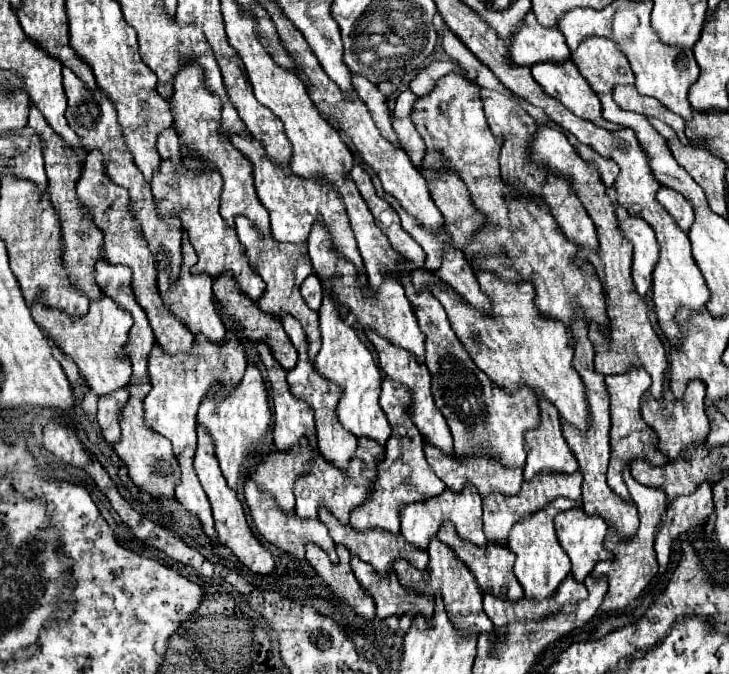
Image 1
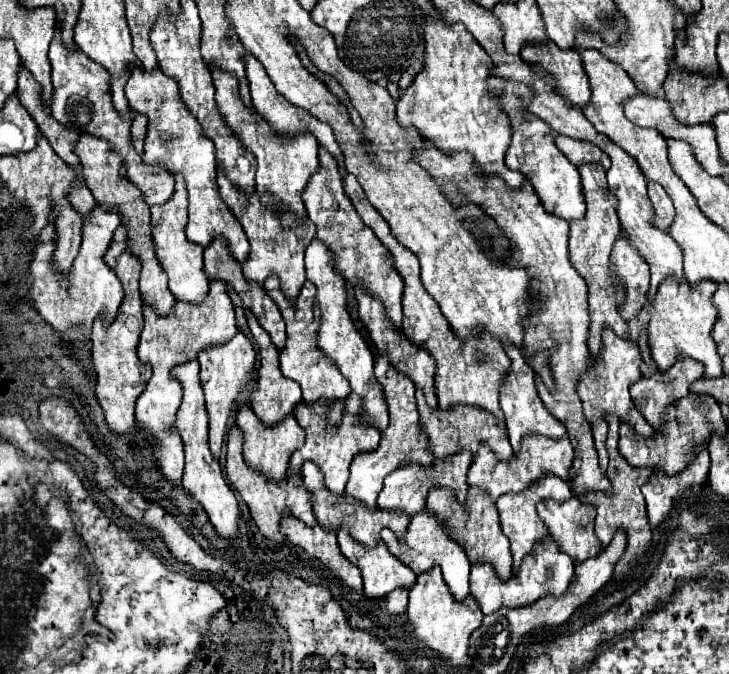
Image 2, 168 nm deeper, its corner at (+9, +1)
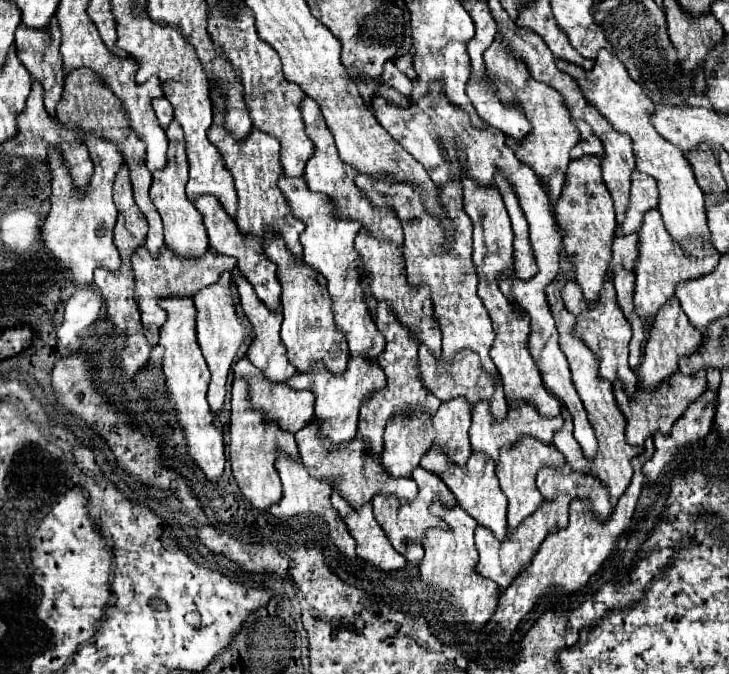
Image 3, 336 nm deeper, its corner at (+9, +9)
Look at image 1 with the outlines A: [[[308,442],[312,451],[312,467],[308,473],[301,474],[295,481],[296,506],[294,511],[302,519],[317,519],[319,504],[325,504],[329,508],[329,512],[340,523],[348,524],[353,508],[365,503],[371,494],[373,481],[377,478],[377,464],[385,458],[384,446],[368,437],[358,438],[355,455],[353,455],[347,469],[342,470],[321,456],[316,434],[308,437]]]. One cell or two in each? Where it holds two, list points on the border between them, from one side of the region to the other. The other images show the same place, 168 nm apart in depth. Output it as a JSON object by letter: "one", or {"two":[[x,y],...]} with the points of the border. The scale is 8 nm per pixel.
{"A":"one"}

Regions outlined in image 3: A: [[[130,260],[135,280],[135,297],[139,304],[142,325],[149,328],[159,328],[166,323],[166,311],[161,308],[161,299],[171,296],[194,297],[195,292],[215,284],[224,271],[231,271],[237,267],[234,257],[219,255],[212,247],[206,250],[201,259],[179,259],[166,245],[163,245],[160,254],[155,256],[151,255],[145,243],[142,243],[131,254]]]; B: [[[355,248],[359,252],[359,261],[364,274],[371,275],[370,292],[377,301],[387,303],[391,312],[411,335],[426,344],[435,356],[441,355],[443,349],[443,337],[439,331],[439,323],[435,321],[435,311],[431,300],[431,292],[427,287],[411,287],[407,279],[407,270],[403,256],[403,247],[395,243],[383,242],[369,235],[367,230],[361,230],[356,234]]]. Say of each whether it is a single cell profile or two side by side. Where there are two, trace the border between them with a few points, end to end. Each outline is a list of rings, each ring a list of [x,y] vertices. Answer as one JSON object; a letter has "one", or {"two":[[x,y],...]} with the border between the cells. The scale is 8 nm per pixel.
{"A":"one","B":"one"}

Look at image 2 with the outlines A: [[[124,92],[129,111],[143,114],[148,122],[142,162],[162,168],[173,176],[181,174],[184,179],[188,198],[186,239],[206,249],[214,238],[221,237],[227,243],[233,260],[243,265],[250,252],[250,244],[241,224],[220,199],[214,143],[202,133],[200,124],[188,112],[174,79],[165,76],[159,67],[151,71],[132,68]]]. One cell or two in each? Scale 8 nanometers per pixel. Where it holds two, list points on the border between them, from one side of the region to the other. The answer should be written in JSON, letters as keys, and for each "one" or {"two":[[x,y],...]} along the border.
{"A":"one"}

